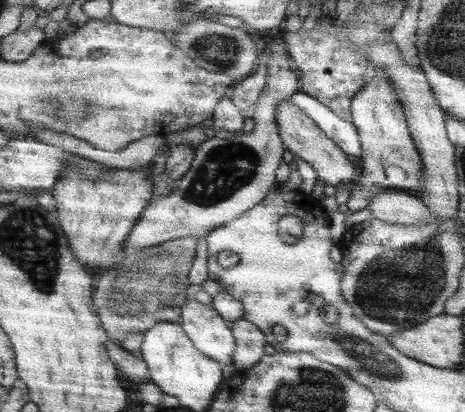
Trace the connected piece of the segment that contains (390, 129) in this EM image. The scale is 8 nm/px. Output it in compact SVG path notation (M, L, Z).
M377 67L375 75L353 99L353 123L359 127L361 143L363 143L363 169L355 179L355 191L347 201L349 211L363 211L369 207L371 199L389 189L387 167L397 165L407 171L407 187L405 191L419 189L423 185L423 159L413 141L409 119L405 113L405 105L401 101L401 93L397 93L397 81L389 77L389 69Z

